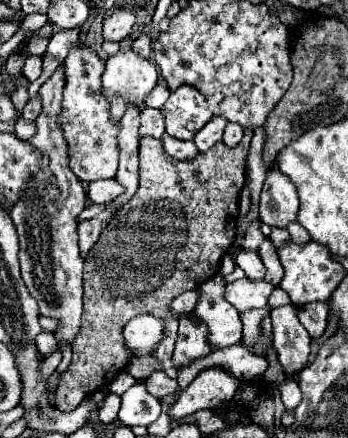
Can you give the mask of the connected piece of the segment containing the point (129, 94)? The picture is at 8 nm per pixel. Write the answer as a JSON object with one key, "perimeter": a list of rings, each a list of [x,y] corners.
{"perimeter":[[[119,50],[109,56],[103,72],[103,90],[111,102],[111,118],[121,120],[131,100],[143,104],[145,96],[159,82],[157,66],[133,50]]]}

